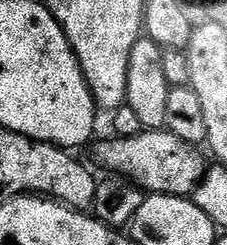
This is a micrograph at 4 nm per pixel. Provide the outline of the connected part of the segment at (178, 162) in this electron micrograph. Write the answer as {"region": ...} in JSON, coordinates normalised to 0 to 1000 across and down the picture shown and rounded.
{"region":[[[626,531],[604,555],[493,567],[432,567],[405,592],[414,645],[480,698],[467,706],[577,735],[643,788],[833,808],[903,718],[912,657],[868,624],[872,592],[806,580],[740,531]]]}

